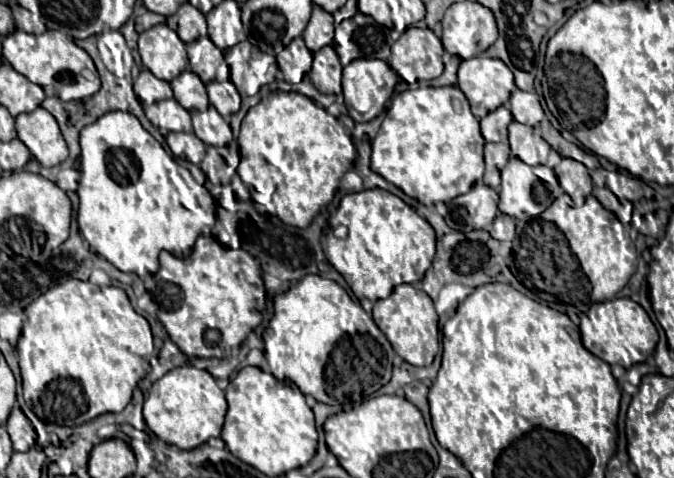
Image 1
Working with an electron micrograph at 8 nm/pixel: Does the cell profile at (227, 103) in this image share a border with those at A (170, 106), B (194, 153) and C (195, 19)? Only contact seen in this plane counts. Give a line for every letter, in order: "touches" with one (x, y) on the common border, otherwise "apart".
A: apart
B: apart
C: apart

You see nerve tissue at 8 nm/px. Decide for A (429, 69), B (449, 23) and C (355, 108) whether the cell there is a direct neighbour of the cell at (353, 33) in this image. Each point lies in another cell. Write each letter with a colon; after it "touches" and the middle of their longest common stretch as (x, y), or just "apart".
A: touches (390, 52)
B: apart
C: touches (364, 58)

